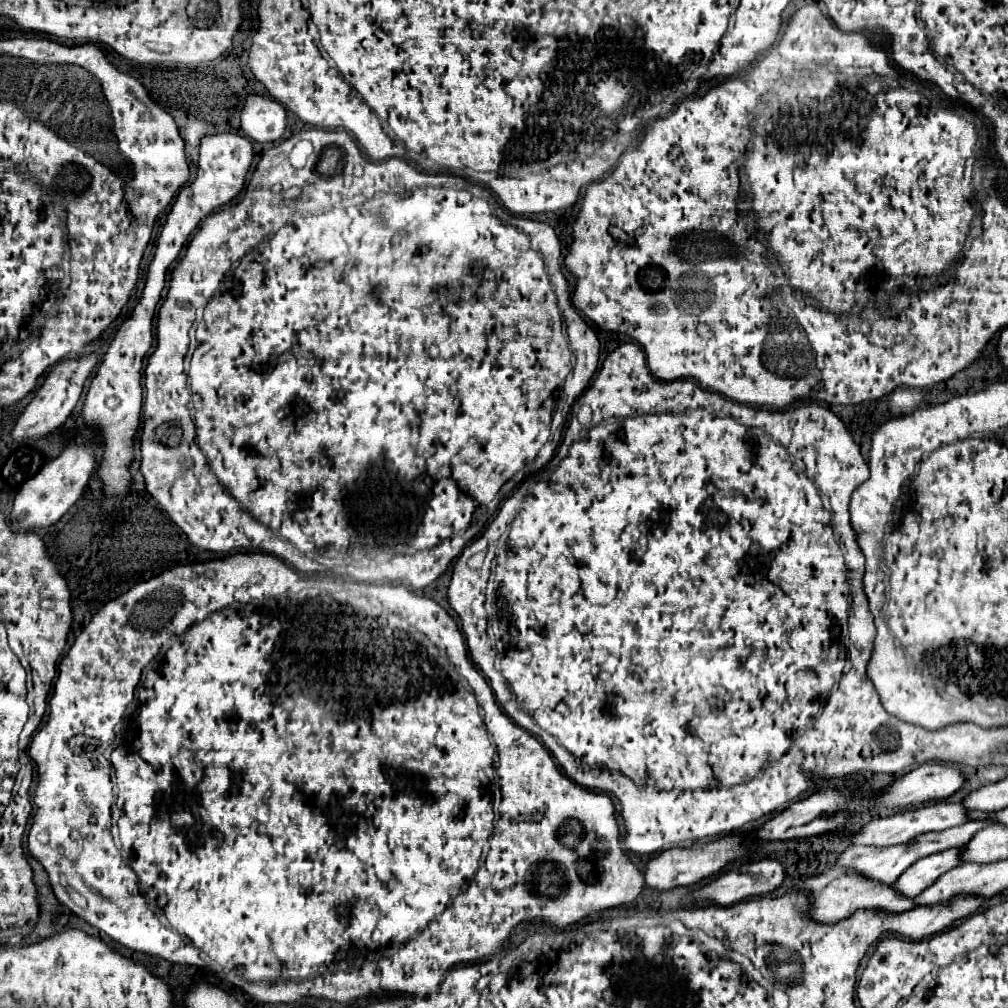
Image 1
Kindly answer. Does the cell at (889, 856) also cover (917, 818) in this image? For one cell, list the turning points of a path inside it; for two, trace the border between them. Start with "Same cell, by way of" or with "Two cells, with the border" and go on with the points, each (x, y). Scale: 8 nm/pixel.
Two cells, with the border (850, 845), (893, 847), (909, 843), (918, 835), (923, 835), (924, 833), (945, 831), (969, 822)

